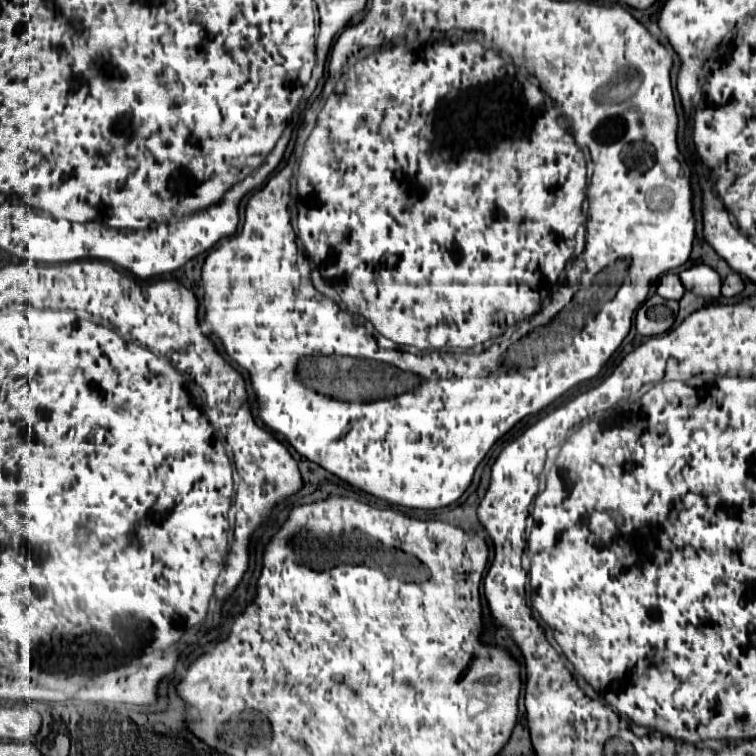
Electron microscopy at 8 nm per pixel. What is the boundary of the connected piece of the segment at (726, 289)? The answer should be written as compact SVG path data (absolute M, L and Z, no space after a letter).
M732 272L732 274L728 274L728 276L724 278L724 282L722 282L722 296L732 298L732 296L740 294L742 290L744 290L744 282L742 282L740 274Z

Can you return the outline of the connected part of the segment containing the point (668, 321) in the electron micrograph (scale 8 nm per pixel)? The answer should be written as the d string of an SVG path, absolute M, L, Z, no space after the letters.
M650 296L636 312L636 330L642 336L658 336L670 330L674 316L678 312L678 302L664 300L662 296Z

